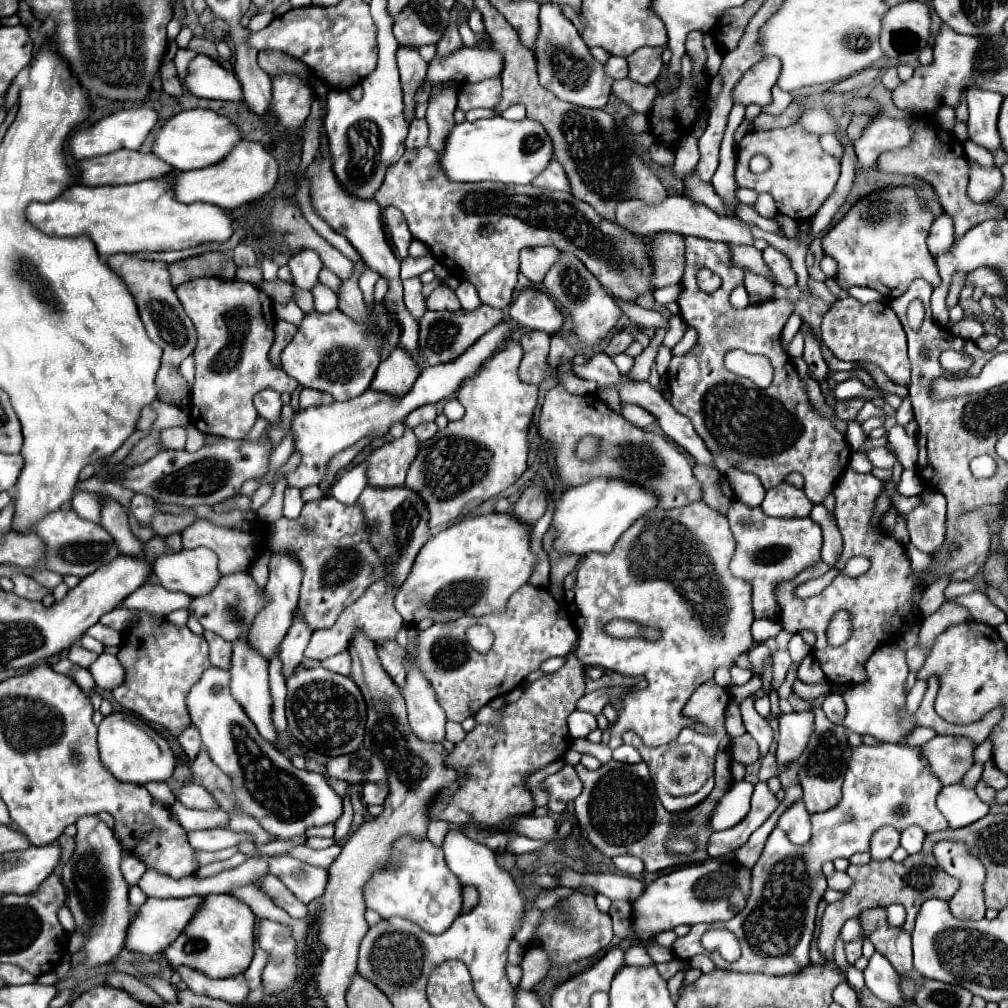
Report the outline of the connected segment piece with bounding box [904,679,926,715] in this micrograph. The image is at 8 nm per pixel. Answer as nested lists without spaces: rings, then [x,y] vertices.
[[[918,679],[916,681],[916,685],[912,687],[912,691],[910,691],[910,695],[908,695],[908,705],[906,705],[906,709],[904,709],[904,713],[908,713],[908,715],[912,715],[916,709],[918,709],[918,705],[920,705],[920,701],[922,701],[922,697],[924,697],[924,693],[926,693],[926,681],[922,681],[922,679]]]

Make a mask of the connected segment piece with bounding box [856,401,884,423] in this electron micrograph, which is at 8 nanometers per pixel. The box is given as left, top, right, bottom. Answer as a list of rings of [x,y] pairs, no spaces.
[[[868,401],[868,403],[860,409],[860,413],[858,413],[856,421],[858,421],[858,423],[864,423],[866,419],[870,419],[870,417],[874,417],[874,415],[884,415],[884,411],[882,411],[880,407],[874,407],[874,405],[872,405],[872,401]]]

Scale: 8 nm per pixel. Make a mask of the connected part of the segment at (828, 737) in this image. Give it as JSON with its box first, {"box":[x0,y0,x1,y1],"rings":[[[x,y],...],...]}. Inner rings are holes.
{"box":[798,707,850,813],"rings":[[[814,707],[812,711],[816,715],[816,729],[810,737],[806,751],[798,759],[800,763],[798,777],[804,789],[802,801],[806,809],[810,813],[820,813],[820,811],[832,809],[842,799],[842,781],[844,781],[848,759],[850,759],[850,745],[848,745],[846,729],[842,725],[834,725],[832,721],[828,721],[828,717],[822,713],[822,707]]]}

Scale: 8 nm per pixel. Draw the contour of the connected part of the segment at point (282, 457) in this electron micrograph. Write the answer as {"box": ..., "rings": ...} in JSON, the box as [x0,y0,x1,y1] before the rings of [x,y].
{"box":[270,431,294,473],"rings":[[[288,431],[288,435],[284,437],[282,445],[278,445],[274,451],[272,451],[272,461],[270,461],[270,473],[274,473],[280,465],[284,465],[288,461],[288,457],[292,455],[294,451],[294,433]]]}

